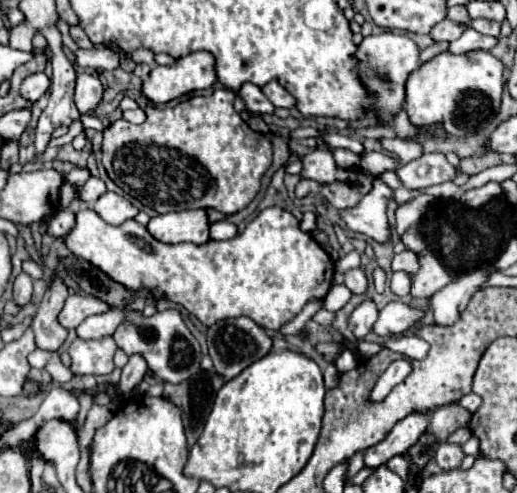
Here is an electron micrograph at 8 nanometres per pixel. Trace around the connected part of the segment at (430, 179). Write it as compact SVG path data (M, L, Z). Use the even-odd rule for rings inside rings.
M427 153L421 159L401 165L397 171L405 189L425 189L457 177L457 167L449 165L443 153Z

